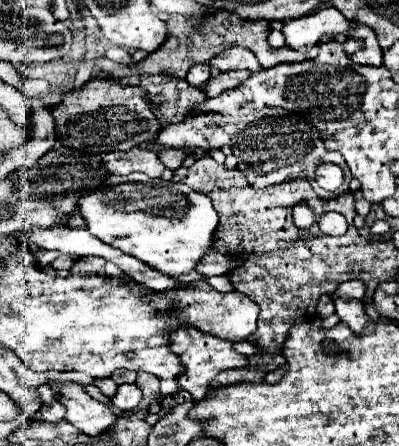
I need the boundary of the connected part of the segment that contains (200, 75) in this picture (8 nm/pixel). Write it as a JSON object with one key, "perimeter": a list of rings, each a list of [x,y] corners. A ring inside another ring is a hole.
{"perimeter":[[[204,63],[204,65],[196,65],[188,71],[186,75],[186,81],[192,85],[192,87],[204,87],[210,79],[210,67]]]}

